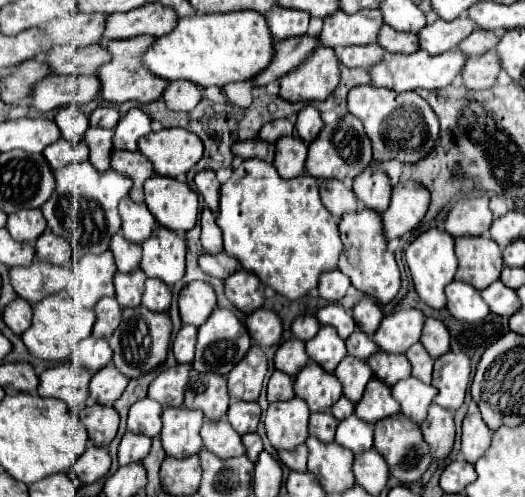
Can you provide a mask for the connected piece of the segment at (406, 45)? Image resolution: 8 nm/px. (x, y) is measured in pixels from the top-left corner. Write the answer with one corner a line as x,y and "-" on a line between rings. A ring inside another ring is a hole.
385,25
381,27
381,35
377,39
377,43
387,49
389,53
403,53
403,55
411,55
415,51
419,51
419,37
415,33
403,33
403,31
395,31
393,27

